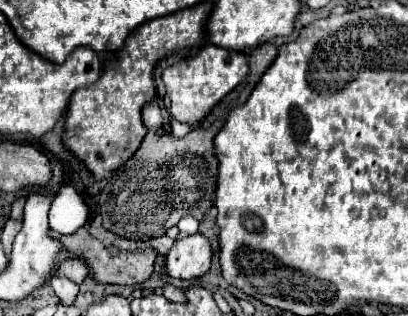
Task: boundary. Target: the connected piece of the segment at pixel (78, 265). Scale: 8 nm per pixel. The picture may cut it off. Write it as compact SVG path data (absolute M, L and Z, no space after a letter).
M66 259L62 261L56 271L52 275L58 275L58 277L66 277L74 283L82 283L86 277L88 277L88 267L82 259Z

